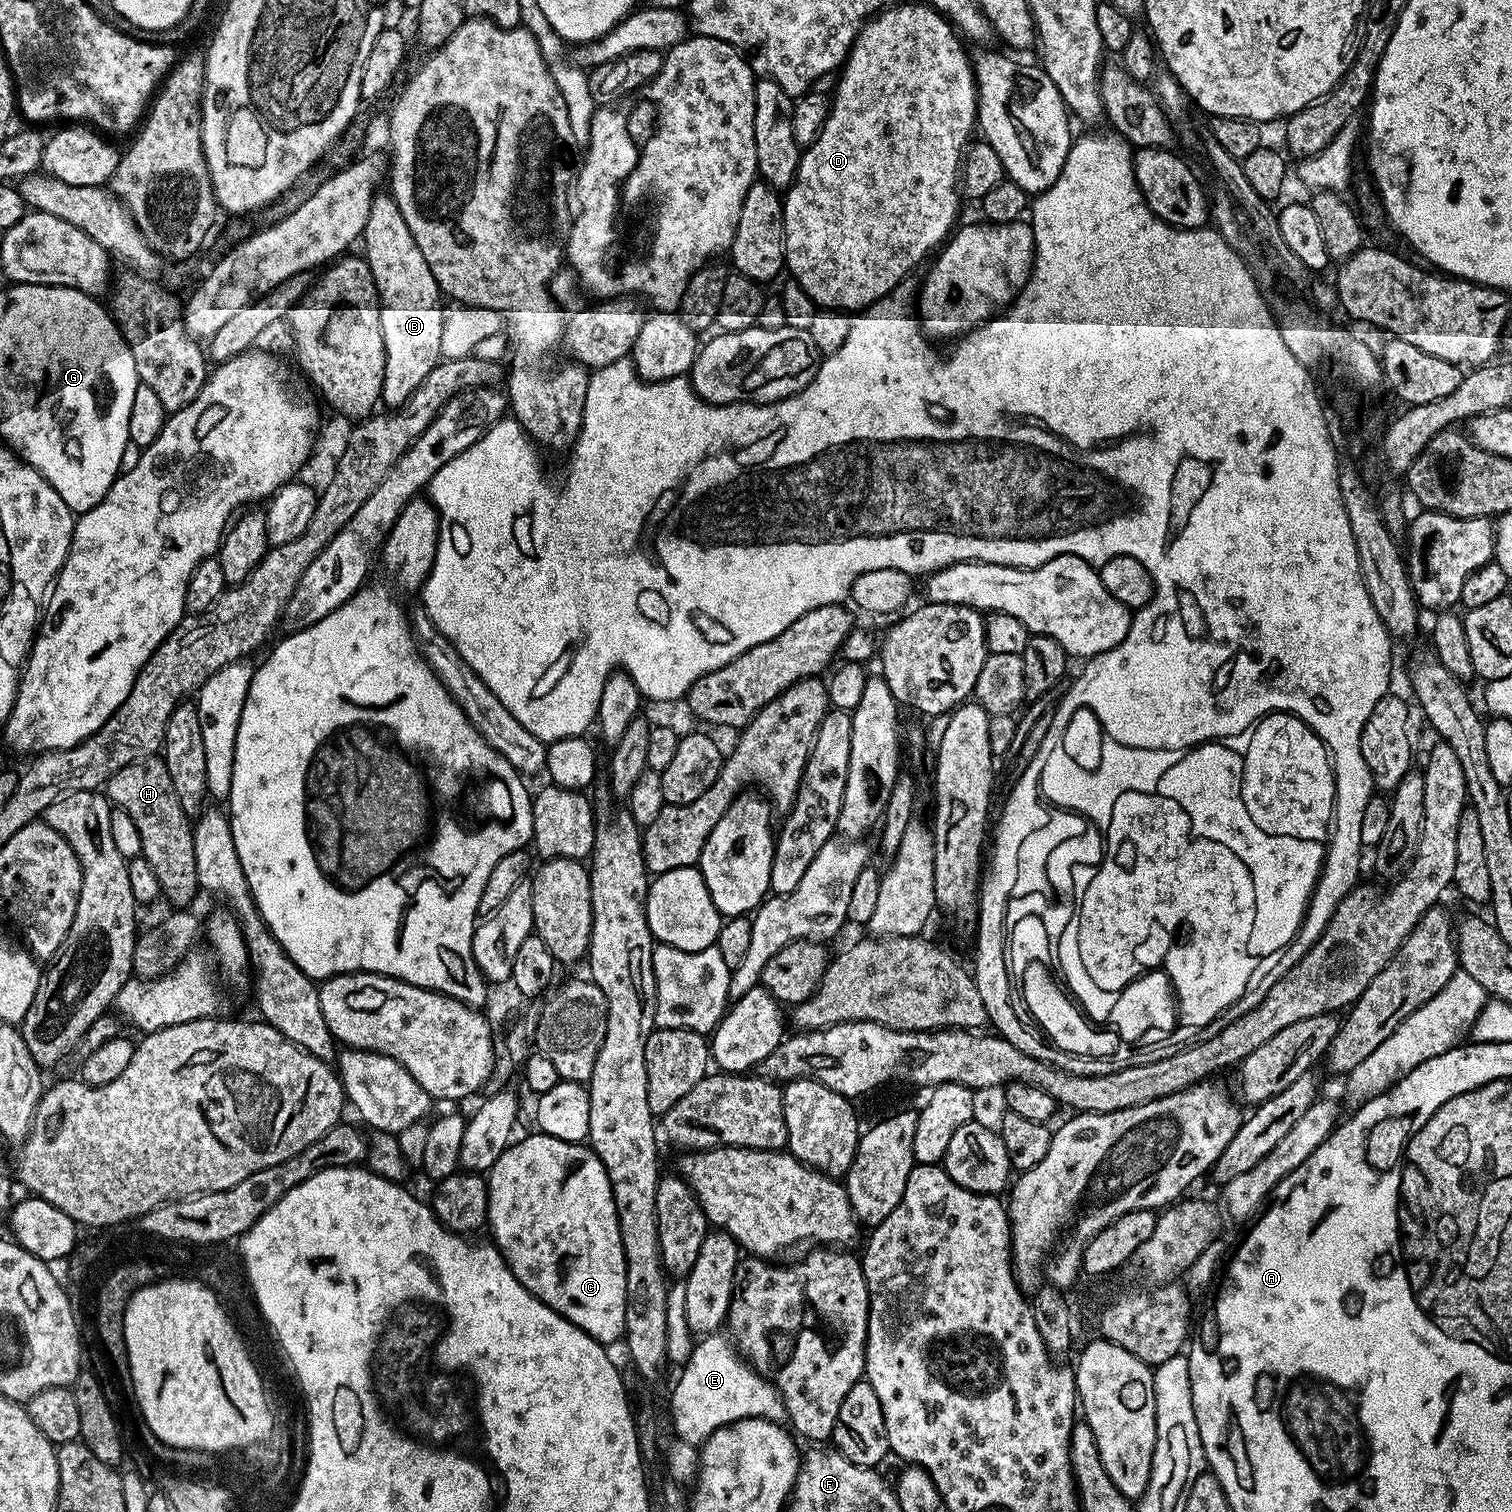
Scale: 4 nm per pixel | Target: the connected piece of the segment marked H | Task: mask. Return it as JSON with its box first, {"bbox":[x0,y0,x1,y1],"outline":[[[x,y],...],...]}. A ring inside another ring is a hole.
{"bbox":[106,755,201,910],"outline":[[[159,755],[122,766],[107,782],[106,795],[117,809],[130,816],[141,839],[140,855],[150,864],[160,887],[159,895],[168,899],[173,909],[184,910],[201,891],[198,862],[194,862],[193,821],[182,810],[174,782]]]}

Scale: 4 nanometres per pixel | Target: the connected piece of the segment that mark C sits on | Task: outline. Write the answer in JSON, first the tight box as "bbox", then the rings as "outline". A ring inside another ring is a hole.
{"bbox":[486,1134,626,1346],"outline":[[[535,1134],[536,1136],[528,1136],[524,1141],[513,1142],[509,1144],[506,1151],[500,1155],[498,1162],[494,1162],[494,1166],[486,1174],[488,1182],[488,1223],[486,1225],[487,1231],[492,1231],[490,1235],[491,1243],[496,1245],[496,1249],[502,1254],[502,1258],[508,1264],[508,1269],[514,1274],[514,1278],[518,1278],[518,1282],[522,1282],[522,1286],[530,1294],[534,1294],[541,1302],[546,1306],[550,1306],[556,1311],[559,1316],[564,1316],[573,1324],[583,1330],[588,1336],[593,1336],[595,1340],[600,1341],[605,1346],[611,1346],[615,1340],[619,1341],[624,1334],[624,1323],[626,1322],[626,1254],[622,1250],[622,1234],[618,1230],[618,1218],[616,1217],[616,1207],[614,1206],[614,1198],[612,1197],[612,1191],[610,1190],[610,1182],[606,1178],[606,1170],[602,1166],[602,1162],[596,1156],[596,1153],[592,1151],[591,1147],[584,1142],[573,1142],[571,1139],[563,1136],[548,1136],[545,1138],[543,1135]]]}

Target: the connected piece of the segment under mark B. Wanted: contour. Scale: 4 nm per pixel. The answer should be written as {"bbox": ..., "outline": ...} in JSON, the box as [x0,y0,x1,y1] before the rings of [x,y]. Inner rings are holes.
{"bbox":[362,194,445,410],"outline":[[[377,194],[372,198],[370,218],[364,227],[362,237],[362,255],[370,266],[370,274],[374,274],[376,288],[380,292],[380,317],[382,318],[382,342],[386,342],[386,370],[382,386],[382,404],[385,409],[395,410],[402,407],[414,394],[414,390],[434,370],[442,357],[442,328],[445,309],[440,309],[442,293],[434,274],[430,274],[430,266],[426,258],[422,258],[422,250],[418,250],[418,242],[414,242],[414,234],[410,234],[410,226],[406,226],[406,218],[392,201],[391,195]]]}

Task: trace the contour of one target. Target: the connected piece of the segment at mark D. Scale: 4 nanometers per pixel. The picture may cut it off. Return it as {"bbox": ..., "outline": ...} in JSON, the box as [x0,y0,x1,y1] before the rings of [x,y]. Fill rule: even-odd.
{"bbox":[782,2,978,310],"outline":[[[926,2],[893,3],[892,7],[877,12],[857,34],[852,49],[848,51],[848,59],[844,61],[842,71],[839,73],[841,76],[836,84],[836,97],[834,95],[831,97],[824,127],[817,132],[816,139],[811,145],[801,151],[800,165],[794,182],[782,196],[786,268],[789,273],[792,271],[791,279],[800,283],[802,290],[810,294],[810,298],[817,306],[823,306],[828,310],[864,310],[883,301],[888,293],[893,292],[900,285],[901,280],[909,275],[908,271],[919,260],[927,261],[957,227],[956,215],[960,212],[960,200],[962,201],[962,192],[958,187],[960,166],[965,151],[973,139],[972,131],[975,133],[978,128],[976,74],[973,61],[964,53],[963,46],[965,47],[955,27],[948,23],[948,19],[941,12],[936,12]]]}

